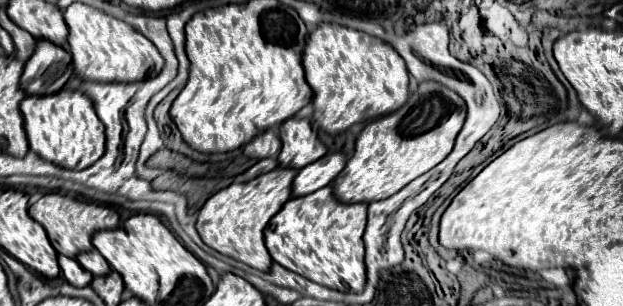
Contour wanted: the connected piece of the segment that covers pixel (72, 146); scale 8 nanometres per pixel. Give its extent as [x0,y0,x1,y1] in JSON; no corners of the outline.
[20,89,104,169]

